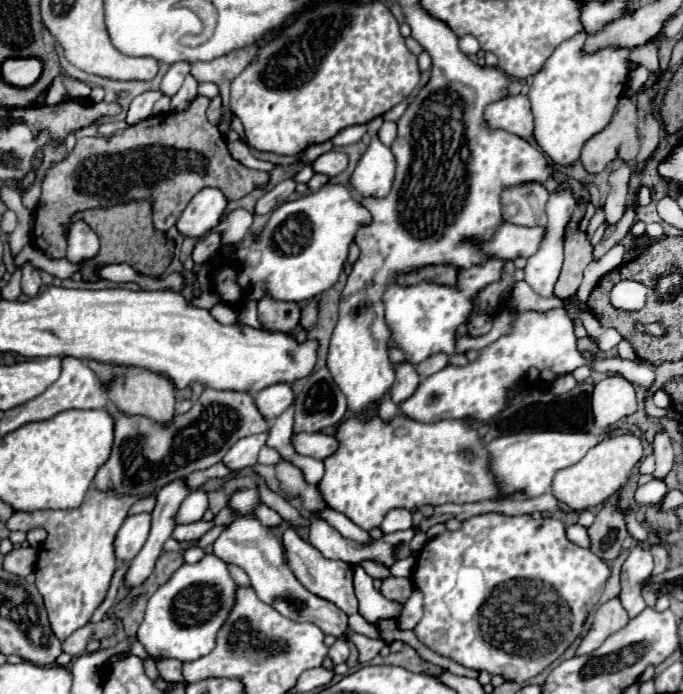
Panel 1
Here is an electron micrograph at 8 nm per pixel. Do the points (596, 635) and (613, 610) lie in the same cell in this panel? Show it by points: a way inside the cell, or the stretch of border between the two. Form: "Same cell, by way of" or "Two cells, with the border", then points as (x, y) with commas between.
Same cell, by way of (605, 623)

